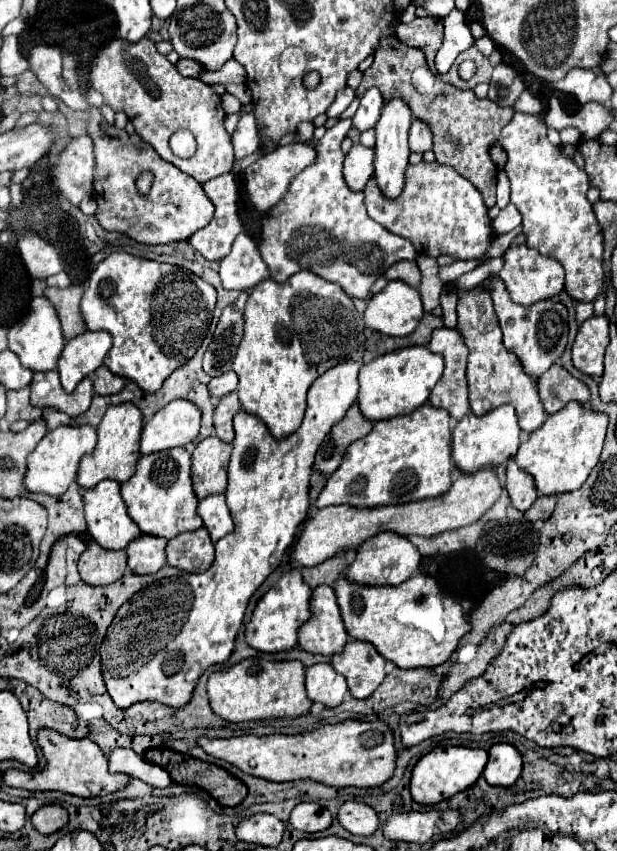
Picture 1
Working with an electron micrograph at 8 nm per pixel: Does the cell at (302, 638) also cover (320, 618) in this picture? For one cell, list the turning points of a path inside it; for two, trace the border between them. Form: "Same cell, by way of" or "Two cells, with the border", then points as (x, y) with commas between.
Same cell, by way of (312, 628)

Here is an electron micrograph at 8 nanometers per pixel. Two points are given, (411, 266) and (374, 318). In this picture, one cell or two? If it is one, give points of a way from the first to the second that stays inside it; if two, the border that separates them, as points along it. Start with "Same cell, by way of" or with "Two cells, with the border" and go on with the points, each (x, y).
Two cells, with the border (371, 295), (380, 293), (391, 281), (396, 280), (405, 281), (405, 283), (411, 285), (412, 288), (418, 288)

